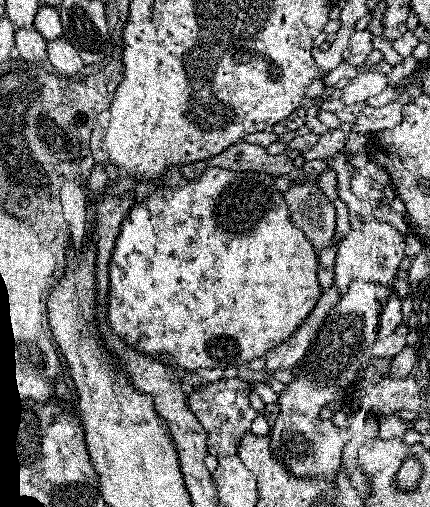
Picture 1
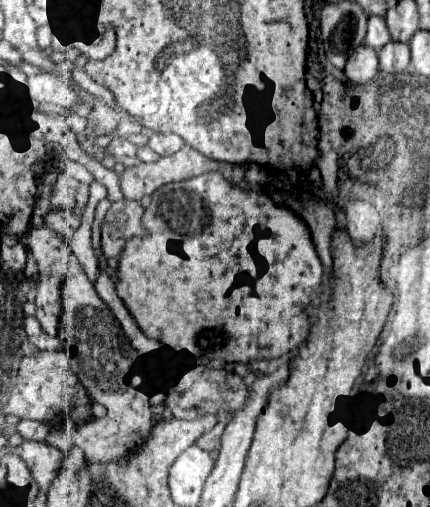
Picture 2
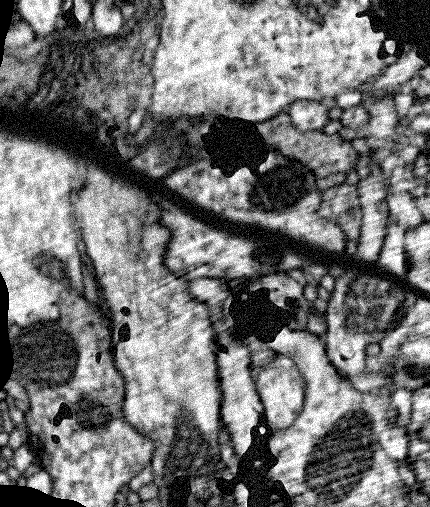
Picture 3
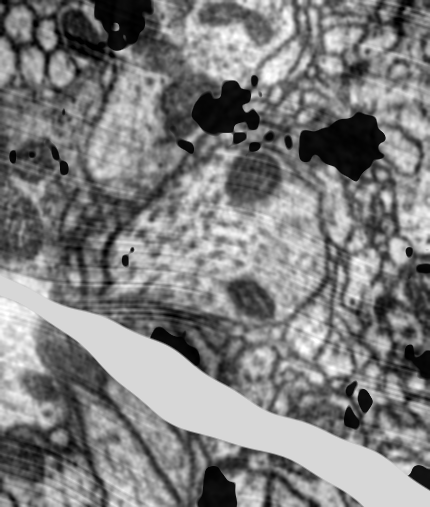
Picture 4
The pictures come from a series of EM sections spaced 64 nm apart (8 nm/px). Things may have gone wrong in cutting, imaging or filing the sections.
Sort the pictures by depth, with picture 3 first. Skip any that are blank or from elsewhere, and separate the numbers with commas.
3, 2, 1, 4

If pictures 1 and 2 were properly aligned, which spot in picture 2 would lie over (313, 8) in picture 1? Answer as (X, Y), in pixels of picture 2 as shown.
(114, 0)

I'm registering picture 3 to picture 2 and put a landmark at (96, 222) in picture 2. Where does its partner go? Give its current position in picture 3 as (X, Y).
(369, 203)

